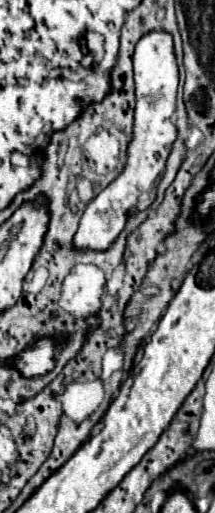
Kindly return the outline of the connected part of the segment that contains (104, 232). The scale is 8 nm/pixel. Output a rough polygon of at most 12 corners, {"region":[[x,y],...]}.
{"region":[[172,35],[136,43],[122,173],[86,207],[74,245],[104,251],[146,209],[176,139]]}

